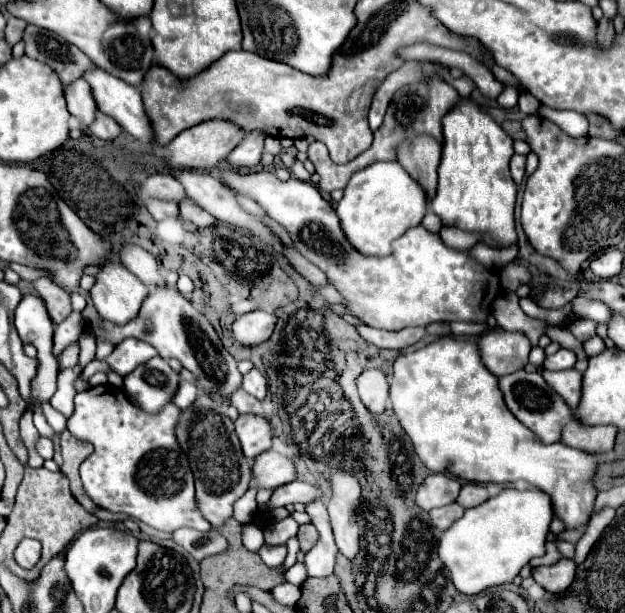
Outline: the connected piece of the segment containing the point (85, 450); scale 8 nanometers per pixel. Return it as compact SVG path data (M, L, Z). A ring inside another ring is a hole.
M66 429L60 437L60 449L62 449L62 459L64 459L64 475L68 477L72 495L80 504L83 504L82 506L88 512L95 513L98 507L85 494L82 483L80 483L80 475L78 475L78 467L92 453L92 445L86 441L74 439L70 435L70 431ZM83 500L85 500L85 504Z

